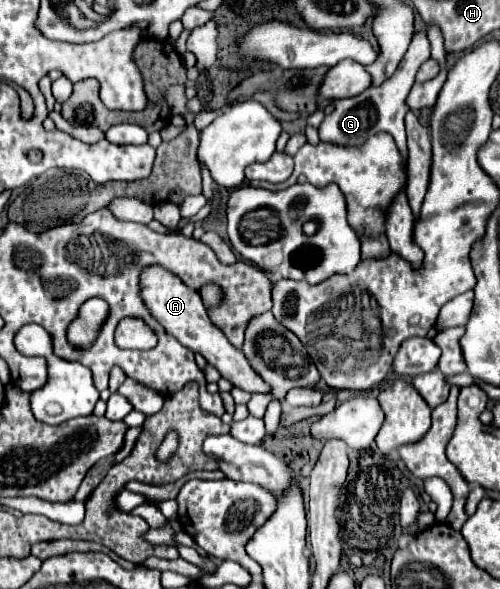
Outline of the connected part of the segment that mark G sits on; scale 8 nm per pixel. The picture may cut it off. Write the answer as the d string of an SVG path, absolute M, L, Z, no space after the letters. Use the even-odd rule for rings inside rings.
M425 34L413 36L409 50L405 52L403 60L399 62L395 74L387 78L381 86L371 86L365 92L353 96L353 98L343 98L335 100L335 110L325 116L325 120L319 126L319 138L321 142L331 142L337 146L361 146L367 142L377 132L387 132L393 136L399 152L407 160L407 138L405 138L405 124L403 118L409 110L407 106L407 94L415 82L415 72L419 66L429 58L429 40Z

